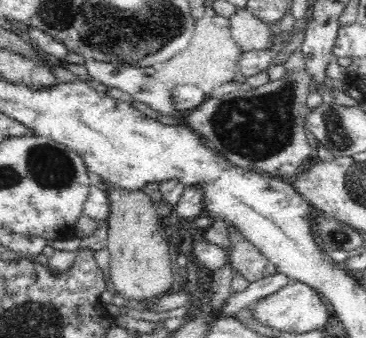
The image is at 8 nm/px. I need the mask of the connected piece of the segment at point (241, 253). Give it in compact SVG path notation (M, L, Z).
M233 225L229 226L229 237L233 240L231 264L237 272L245 276L245 280L253 284L276 273L275 265L263 256L254 244L249 244L249 241L243 238L241 232Z

